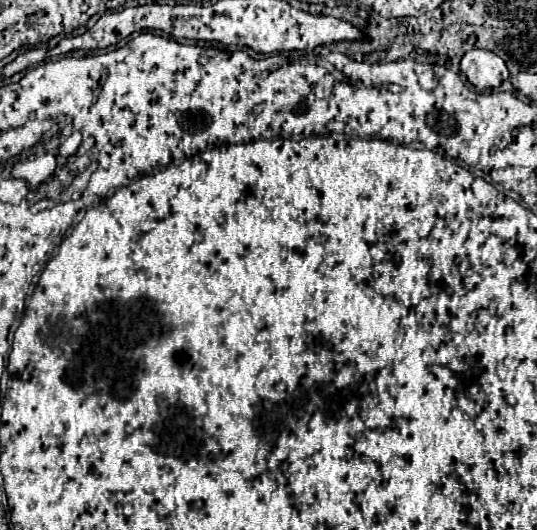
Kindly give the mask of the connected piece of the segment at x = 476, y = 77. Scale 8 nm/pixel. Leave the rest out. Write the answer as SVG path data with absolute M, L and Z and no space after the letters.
M472 49L464 53L460 71L478 91L496 89L502 85L502 81L508 79L506 63L496 53L486 49Z

